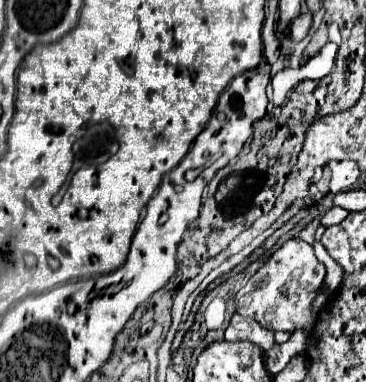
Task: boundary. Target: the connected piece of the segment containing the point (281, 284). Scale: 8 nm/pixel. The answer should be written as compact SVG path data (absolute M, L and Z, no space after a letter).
M291 239L275 251L253 275L253 279L235 295L237 313L255 319L265 329L293 333L311 323L313 317L309 317L309 309L313 303L313 293L317 293L323 281L325 265L315 257L313 247L301 239Z

